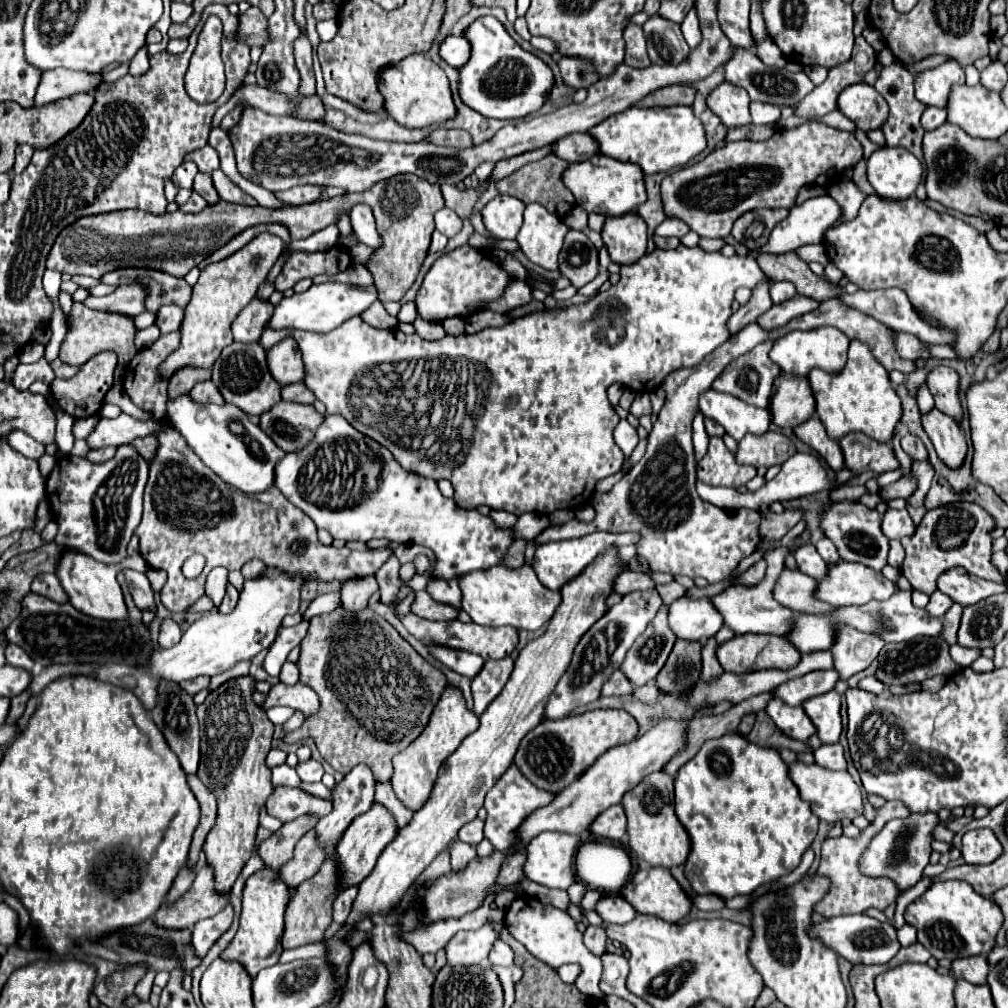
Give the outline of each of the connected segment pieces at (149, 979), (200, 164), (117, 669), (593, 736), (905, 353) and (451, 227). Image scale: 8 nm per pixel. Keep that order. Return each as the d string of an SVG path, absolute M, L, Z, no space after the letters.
M149 970L147 976L137 984L135 988L135 994L141 998L141 1000L149 1000L149 994L151 994L151 986L153 986L153 978L155 978L157 970Z
M209 144L203 146L203 148L199 148L199 150L193 150L191 154L187 154L187 160L195 162L197 168L199 168L199 172L211 174L213 170L219 168L219 154L217 154L217 150L215 150L213 146L209 146Z
M265 566L265 570L251 580L245 580L239 604L231 614L219 614L219 612L205 612L199 620L195 620L181 636L181 640L171 648L157 648L151 656L151 664L145 668L133 668L127 664L109 664L101 666L97 670L97 678L115 686L121 686L125 690L133 690L135 696L143 702L147 710L155 706L157 696L157 684L161 678L167 680L191 680L195 676L207 674L215 676L219 672L225 672L239 660L253 658L263 648L269 648L275 640L275 634L287 614L299 612L301 602L301 590L305 588L309 580L303 574L287 574L283 570L275 570Z
M593 710L563 720L545 720L519 744L515 764L537 788L559 794L571 786L609 748L627 744L637 736L637 722L625 710Z
M897 332L895 334L895 348L901 354L901 358L907 360L917 360L917 358L929 358L931 354L925 350L921 340L917 340L913 334L907 332Z
M443 208L443 210L439 210L435 214L435 226L437 226L437 230L441 234L445 234L447 238L453 238L453 236L457 236L461 232L463 222L461 222L461 218L453 210Z

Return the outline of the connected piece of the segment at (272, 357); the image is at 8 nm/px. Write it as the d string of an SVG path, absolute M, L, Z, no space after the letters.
M291 336L267 352L267 366L271 376L281 386L303 382L303 358L299 354L297 342Z

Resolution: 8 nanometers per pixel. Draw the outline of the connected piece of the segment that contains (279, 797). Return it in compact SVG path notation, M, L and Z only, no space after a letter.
M275 788L267 800L267 812L275 818L279 818L281 822L289 822L297 816L303 814L317 814L317 816L325 816L331 812L331 802L311 796L307 792L303 792L301 788Z

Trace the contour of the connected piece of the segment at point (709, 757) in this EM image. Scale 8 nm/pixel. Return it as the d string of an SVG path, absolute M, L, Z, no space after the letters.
M739 732L725 734L723 738L707 740L701 746L699 754L695 754L687 764L681 766L681 770L677 772L677 778L675 778L675 812L677 812L677 818L681 820L681 824L685 826L685 830L689 832L691 844L693 844L691 854L685 862L685 876L689 878L689 882L697 894L719 894L725 900L729 900L737 894L751 894L761 884L777 880L783 874L791 874L799 866L803 852L811 846L813 838L817 836L817 824L819 824L819 820L811 812L811 806L807 806L807 802L803 802L799 798L799 790L793 786L791 776L789 776L789 764L781 758L781 754L775 748L759 748L759 746L755 746L755 742L747 742L747 736L743 736Z

